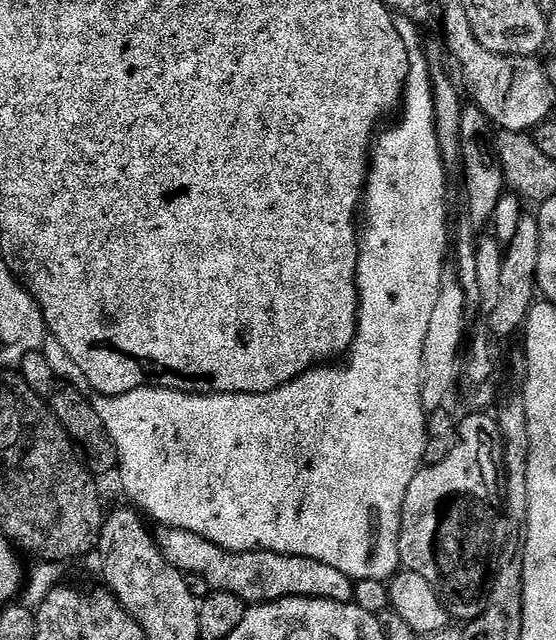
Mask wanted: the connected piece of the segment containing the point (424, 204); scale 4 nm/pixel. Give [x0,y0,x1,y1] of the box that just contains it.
[90,16,450,582]

